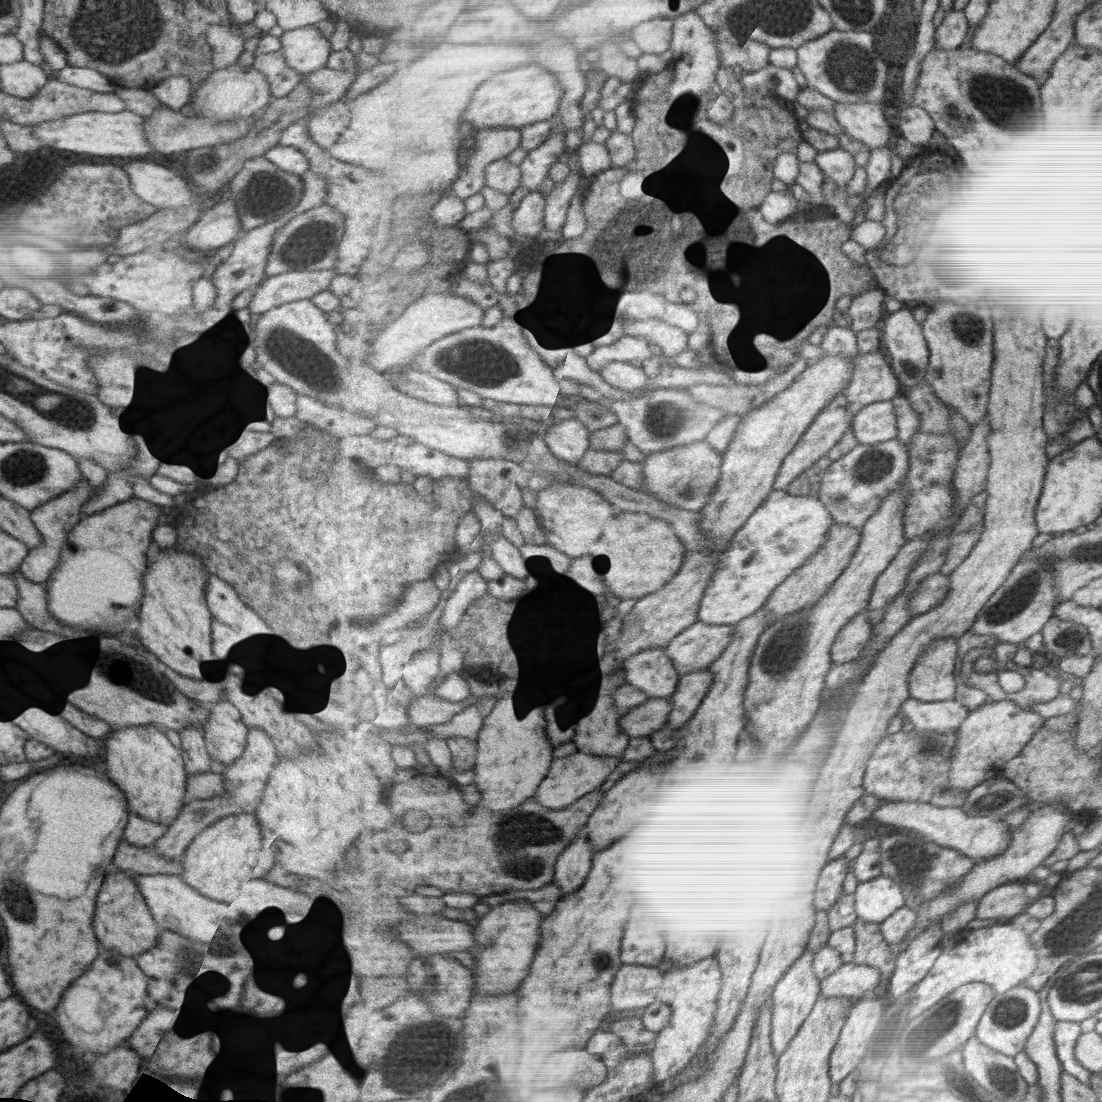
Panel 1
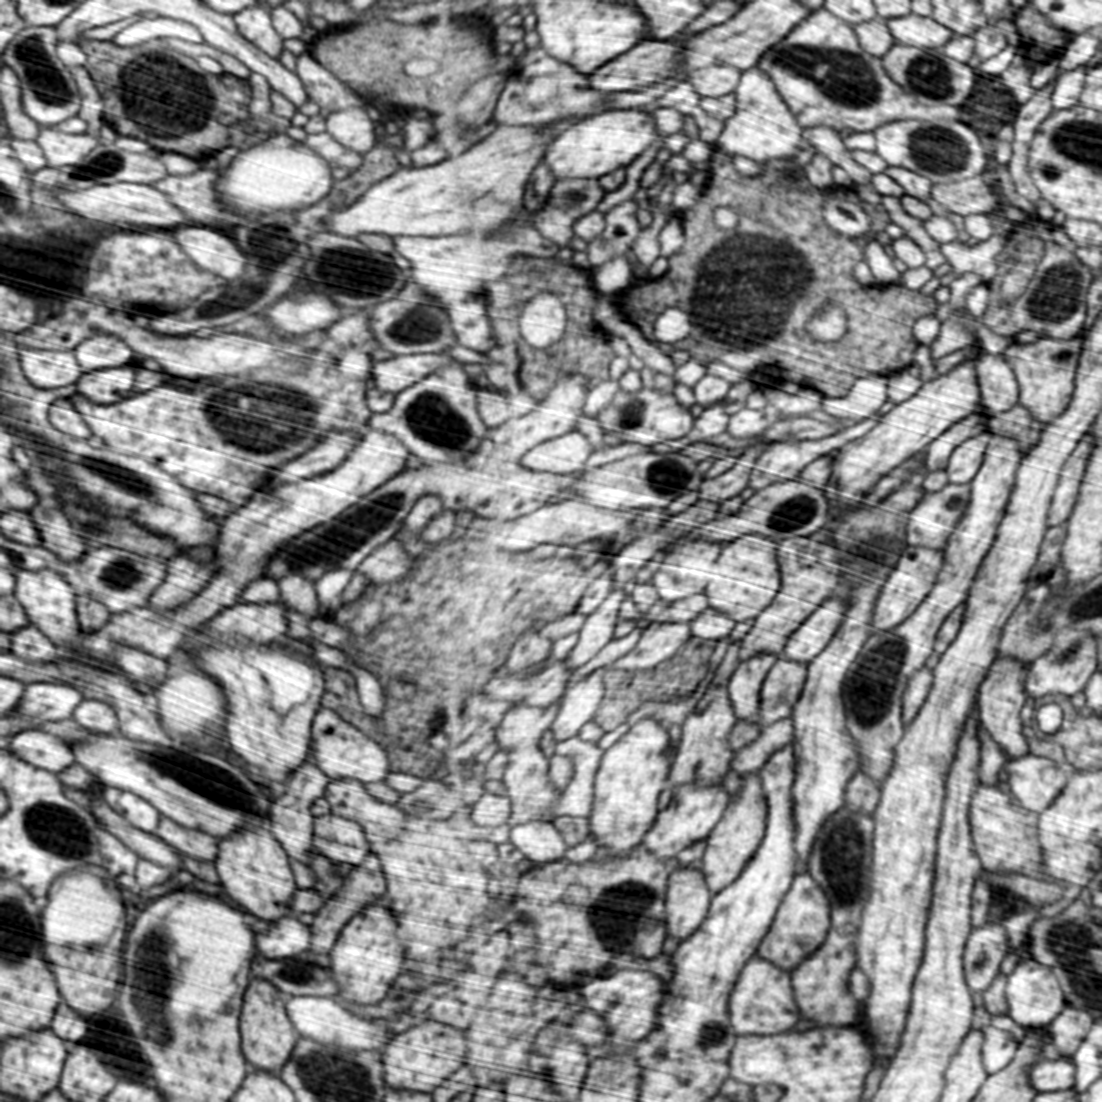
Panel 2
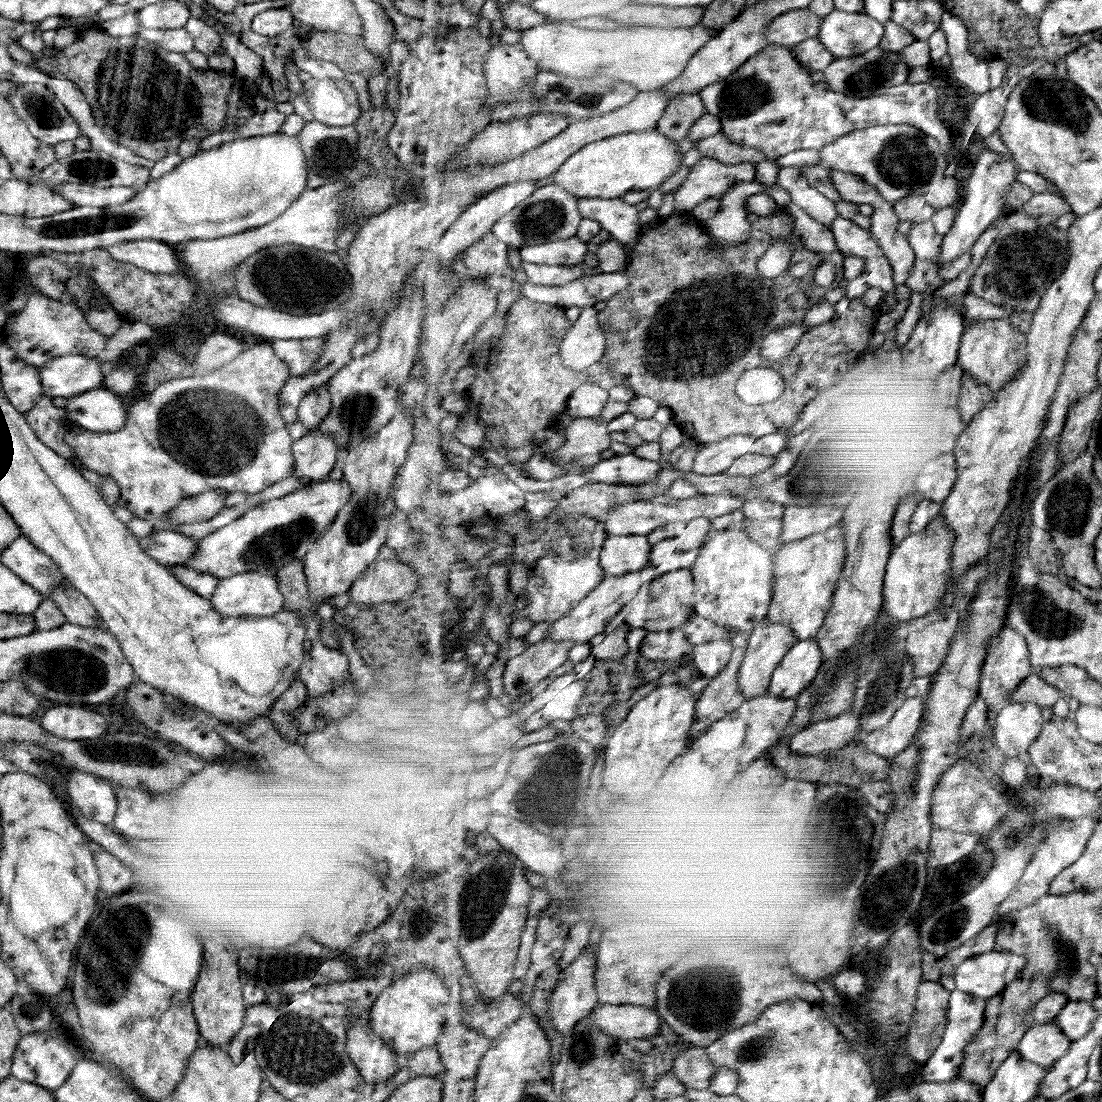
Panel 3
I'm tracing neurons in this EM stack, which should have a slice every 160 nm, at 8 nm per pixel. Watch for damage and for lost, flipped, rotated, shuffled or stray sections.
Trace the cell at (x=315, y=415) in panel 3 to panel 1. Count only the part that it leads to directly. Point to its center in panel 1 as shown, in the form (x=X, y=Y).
(x=282, y=289)

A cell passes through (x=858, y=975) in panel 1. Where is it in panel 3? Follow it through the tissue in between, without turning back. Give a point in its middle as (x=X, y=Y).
(x=1046, y=1044)

